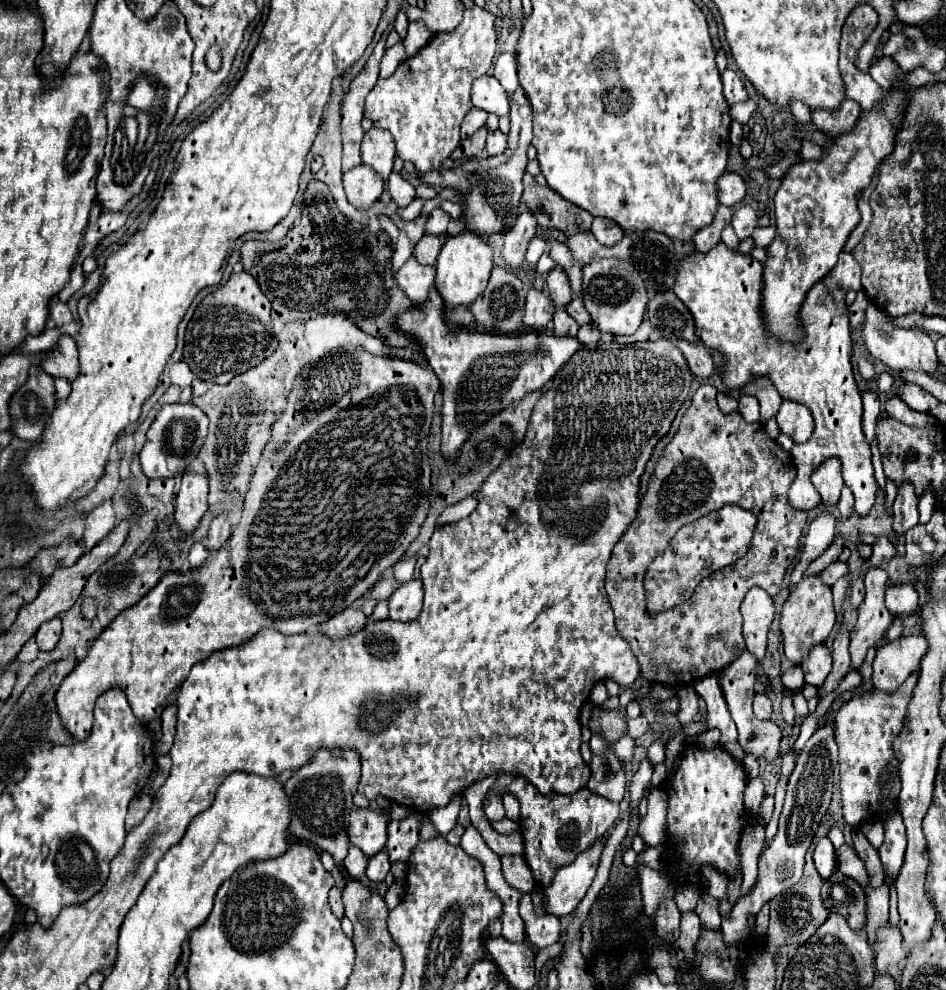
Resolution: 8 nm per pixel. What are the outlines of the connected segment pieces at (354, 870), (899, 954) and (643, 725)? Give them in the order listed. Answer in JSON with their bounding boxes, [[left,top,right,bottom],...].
[[343,845,369,879],[875,925,905,971],[627,715,649,739]]

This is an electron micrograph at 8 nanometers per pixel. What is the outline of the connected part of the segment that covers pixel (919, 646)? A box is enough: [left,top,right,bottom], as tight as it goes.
[873,631,927,691]

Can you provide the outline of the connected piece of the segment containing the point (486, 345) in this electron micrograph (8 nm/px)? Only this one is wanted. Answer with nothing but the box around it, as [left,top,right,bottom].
[395,285,581,463]

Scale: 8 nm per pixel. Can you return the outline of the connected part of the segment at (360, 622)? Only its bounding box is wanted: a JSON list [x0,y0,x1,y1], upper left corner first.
[321,607,369,637]

